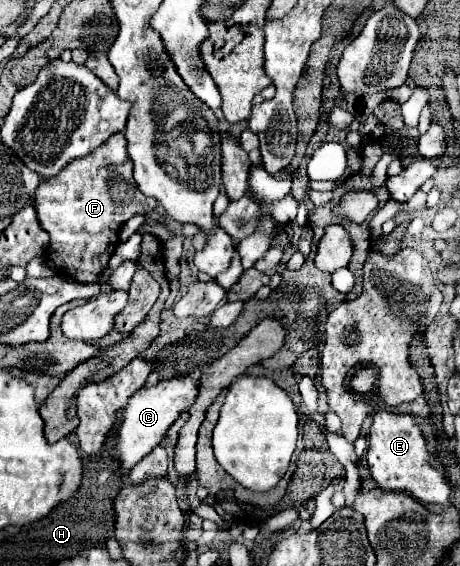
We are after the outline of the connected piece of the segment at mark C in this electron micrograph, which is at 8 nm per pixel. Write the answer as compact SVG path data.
M181 376L181 378L171 378L171 380L161 380L153 386L143 386L129 398L129 404L123 414L123 424L117 434L117 450L121 456L121 466L123 472L127 474L143 456L147 456L155 446L161 444L165 438L167 430L171 424L179 418L181 412L187 412L191 404L195 402L199 392L199 380L191 376Z

